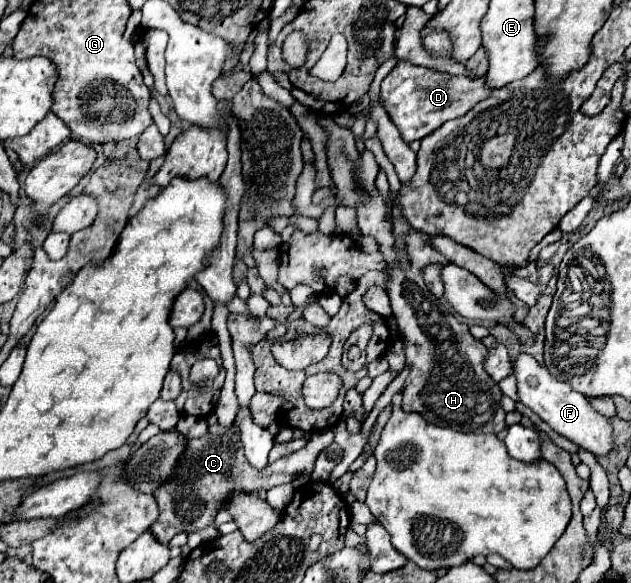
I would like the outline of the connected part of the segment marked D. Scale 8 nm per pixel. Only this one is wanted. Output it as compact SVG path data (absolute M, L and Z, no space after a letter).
M398 62L394 70L384 78L380 100L388 110L394 126L398 126L404 142L422 140L436 128L440 128L446 120L464 116L476 102L490 96L492 90L486 88L484 78L472 80L468 76L450 76L442 72L434 72L422 66L414 66L410 62Z

